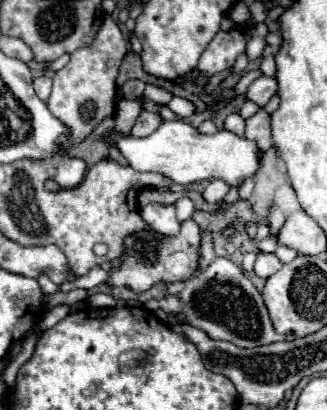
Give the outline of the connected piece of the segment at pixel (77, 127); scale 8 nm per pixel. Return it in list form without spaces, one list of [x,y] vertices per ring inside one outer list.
[[[108,16],[98,30],[92,46],[80,48],[70,56],[70,62],[54,74],[54,88],[48,98],[50,112],[68,124],[72,130],[70,138],[60,138],[62,146],[82,142],[104,118],[114,114],[116,108],[116,76],[124,56],[130,52],[128,40],[122,36],[120,28]]]

